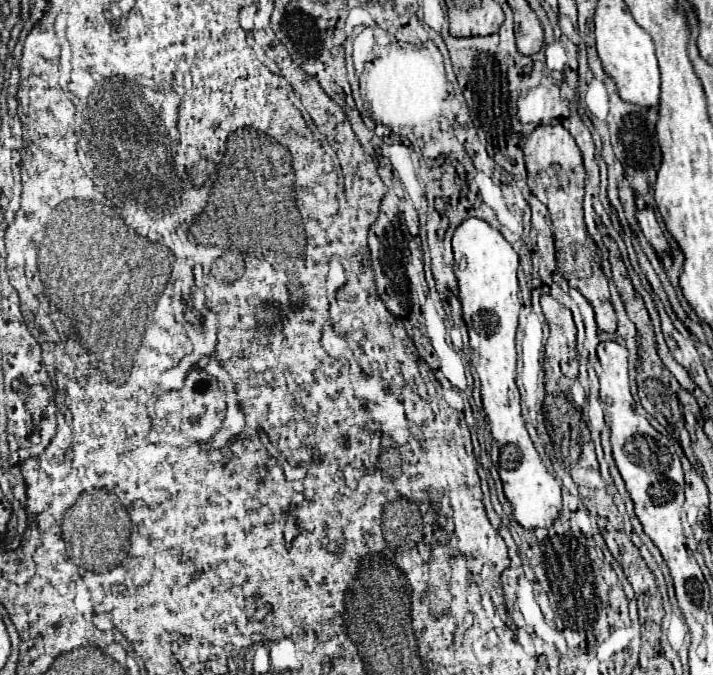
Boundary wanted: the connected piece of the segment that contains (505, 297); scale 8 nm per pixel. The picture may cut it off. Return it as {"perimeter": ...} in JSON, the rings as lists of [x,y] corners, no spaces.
{"perimeter":[[[466,218],[458,224],[454,236],[452,236],[452,248],[454,248],[454,274],[458,278],[460,286],[460,302],[462,302],[462,316],[468,326],[468,336],[470,336],[470,356],[472,356],[472,366],[478,372],[480,384],[482,384],[482,402],[484,402],[484,412],[488,416],[488,424],[492,428],[492,438],[498,444],[500,452],[494,454],[494,466],[502,478],[504,484],[504,494],[508,502],[514,506],[514,518],[522,528],[550,528],[554,520],[560,516],[562,510],[562,496],[560,496],[560,486],[554,480],[554,476],[546,470],[540,454],[536,452],[528,430],[524,426],[524,418],[520,412],[520,392],[516,388],[516,328],[518,328],[518,254],[514,248],[506,242],[506,238],[492,228],[488,222],[480,218]]]}

